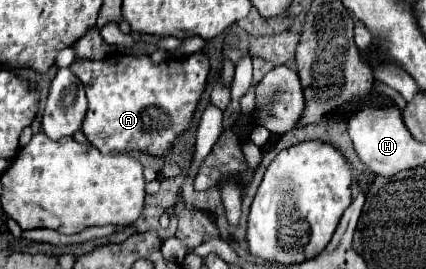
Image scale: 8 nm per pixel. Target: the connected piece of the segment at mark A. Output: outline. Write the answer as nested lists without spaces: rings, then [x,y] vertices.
[[[193,53],[187,59],[169,59],[153,65],[149,55],[109,56],[99,61],[76,59],[70,69],[84,85],[89,109],[81,131],[101,153],[133,149],[165,155],[187,129],[209,75],[209,59]]]

